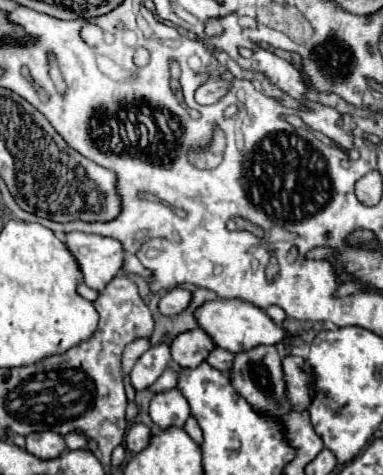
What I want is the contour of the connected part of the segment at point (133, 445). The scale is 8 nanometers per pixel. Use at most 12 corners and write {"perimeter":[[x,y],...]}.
{"perimeter":[[133,423],[125,435],[131,453],[149,445],[151,429],[143,423]]}

